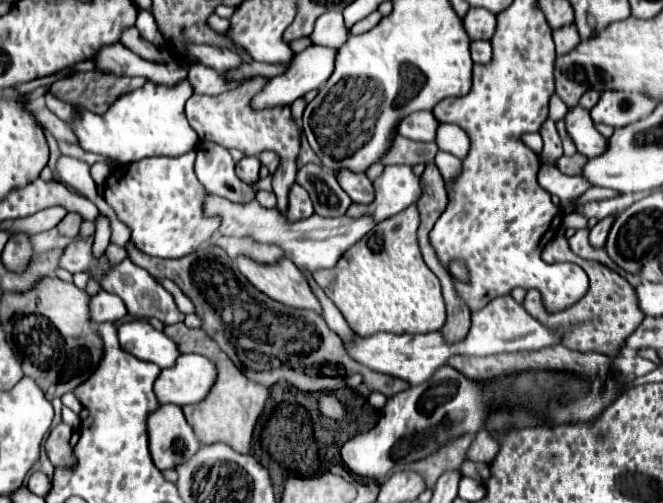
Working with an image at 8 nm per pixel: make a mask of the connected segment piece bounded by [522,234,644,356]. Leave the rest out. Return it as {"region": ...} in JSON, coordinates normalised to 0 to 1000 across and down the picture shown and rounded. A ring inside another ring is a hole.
{"region":[[[842,465],[817,501],[817,513],[824,521],[866,521],[875,525],[881,533],[881,541],[890,553],[890,573],[884,581],[884,588],[869,600],[866,608],[860,608],[851,620],[842,624],[827,624],[817,608],[814,608],[814,581],[811,577],[796,577],[793,592],[790,592],[790,612],[796,616],[796,624],[808,636],[814,636],[814,644],[821,644],[827,656],[833,656],[833,648],[839,648],[839,656],[845,656],[848,684],[860,696],[872,696],[872,700],[902,700],[914,708],[934,708],[943,686],[944,672],[965,648],[965,640],[971,636],[971,620],[962,608],[962,592],[959,592],[959,577],[947,565],[944,553],[938,553],[932,541],[920,537],[917,529],[899,521],[899,517],[881,517],[875,509],[869,509],[851,465]]]}

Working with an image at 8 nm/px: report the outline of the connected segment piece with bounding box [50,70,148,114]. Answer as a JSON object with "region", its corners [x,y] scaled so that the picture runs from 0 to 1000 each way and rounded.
{"region":[[[121,143],[106,155],[84,159],[75,171],[78,191],[97,199],[109,211],[127,211],[142,227],[157,227],[184,187],[193,187],[217,171],[220,155],[190,155],[190,163],[175,163],[175,155],[157,155],[139,143]]]}

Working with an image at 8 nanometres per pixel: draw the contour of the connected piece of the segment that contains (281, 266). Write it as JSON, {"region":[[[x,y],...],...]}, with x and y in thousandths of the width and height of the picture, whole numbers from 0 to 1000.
{"region":[[[359,509],[356,525],[362,541],[407,592],[440,612],[468,612],[483,620],[483,604],[471,584],[462,553],[437,513],[425,509],[413,525],[392,525],[374,509]]]}

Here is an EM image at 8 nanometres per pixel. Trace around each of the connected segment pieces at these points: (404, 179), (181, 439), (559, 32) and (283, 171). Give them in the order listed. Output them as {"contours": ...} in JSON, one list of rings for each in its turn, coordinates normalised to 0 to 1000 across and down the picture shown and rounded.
{"contours":[[[[579,330],[579,342],[561,366],[564,398],[558,406],[531,402],[522,429],[579,437],[588,425],[600,425],[612,410],[627,406],[627,394],[633,394],[633,354],[615,330]]],[[[238,803],[220,831],[220,859],[229,918],[241,934],[278,918],[278,911],[287,911],[302,887],[275,811],[265,803]]],[[[866,48],[833,60],[833,72],[836,72],[836,87],[839,87],[839,107],[854,107],[857,99],[863,99],[863,91],[869,91],[875,83],[875,72],[872,72],[872,60]]],[[[377,151],[365,163],[365,171],[356,171],[353,179],[341,179],[329,191],[302,191],[293,187],[281,203],[281,235],[287,250],[296,258],[296,266],[308,278],[326,282],[344,298],[356,294],[371,310],[389,314],[395,298],[410,298],[422,310],[422,330],[413,342],[410,378],[419,394],[419,417],[428,421],[428,410],[434,402],[434,374],[443,366],[446,354],[446,314],[452,298],[452,247],[440,235],[437,207],[434,211],[413,211],[386,219],[380,215],[380,195],[407,163],[404,151]]]]}

